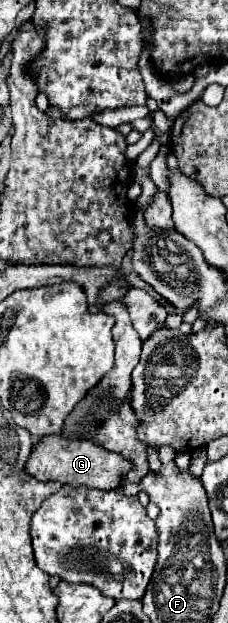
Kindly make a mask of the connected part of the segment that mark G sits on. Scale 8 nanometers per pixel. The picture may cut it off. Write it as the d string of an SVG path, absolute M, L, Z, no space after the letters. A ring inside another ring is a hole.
M44 436L30 454L30 464L26 470L36 480L58 480L62 484L70 484L74 488L88 486L98 490L118 490L124 484L124 476L132 470L130 460L120 454L108 452L106 448L88 442L88 440L68 440L64 436Z

